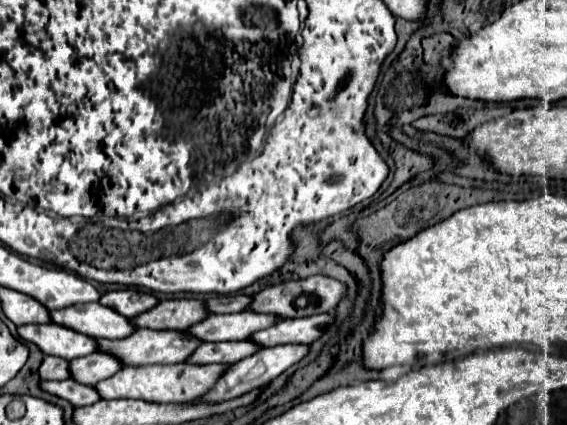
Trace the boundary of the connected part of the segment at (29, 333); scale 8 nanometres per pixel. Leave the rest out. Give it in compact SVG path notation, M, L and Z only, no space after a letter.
M56 323L22 325L18 327L18 335L22 337L22 341L36 345L44 355L62 357L66 361L96 351L96 341L92 337L72 333L72 329L64 329L62 325Z

